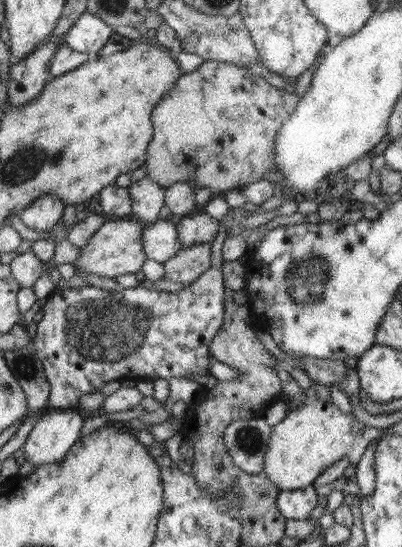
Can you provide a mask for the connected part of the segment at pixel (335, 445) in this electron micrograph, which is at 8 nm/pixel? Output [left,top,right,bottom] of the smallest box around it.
[263,398,379,491]

